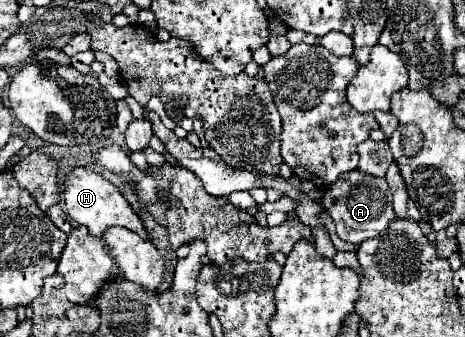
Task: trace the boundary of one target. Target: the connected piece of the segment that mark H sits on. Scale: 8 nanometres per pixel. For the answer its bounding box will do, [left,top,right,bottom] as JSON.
[62,167,148,239]

